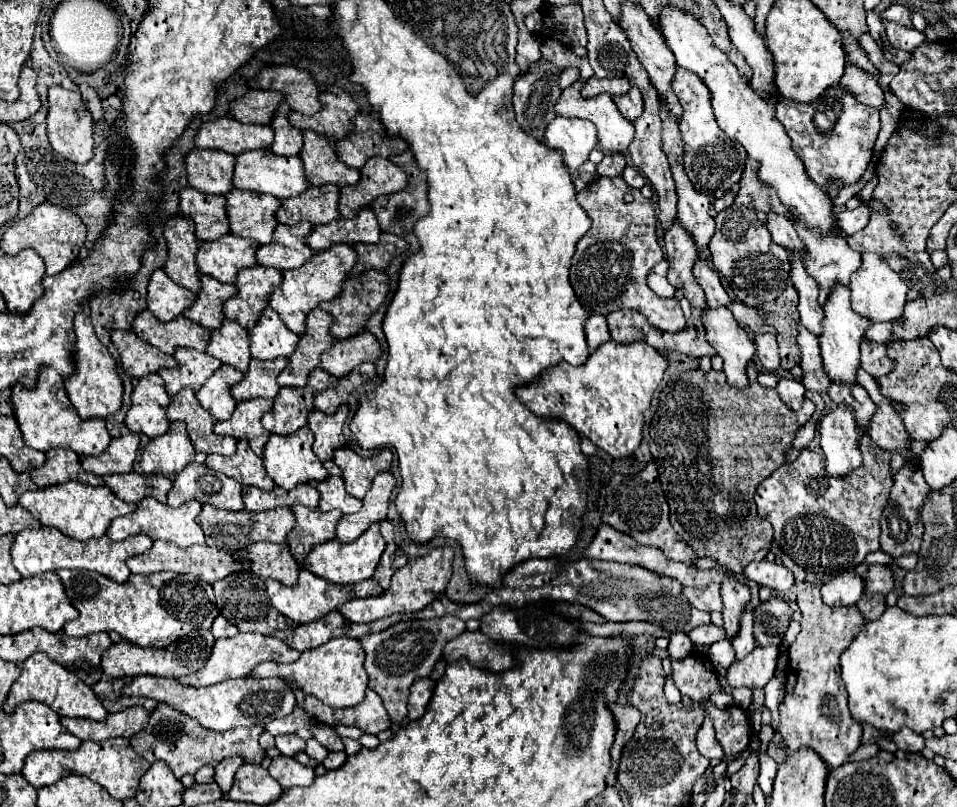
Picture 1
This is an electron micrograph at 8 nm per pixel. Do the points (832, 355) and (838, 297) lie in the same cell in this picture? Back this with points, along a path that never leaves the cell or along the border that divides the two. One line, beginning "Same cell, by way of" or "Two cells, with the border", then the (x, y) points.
Same cell, by way of (839, 355)

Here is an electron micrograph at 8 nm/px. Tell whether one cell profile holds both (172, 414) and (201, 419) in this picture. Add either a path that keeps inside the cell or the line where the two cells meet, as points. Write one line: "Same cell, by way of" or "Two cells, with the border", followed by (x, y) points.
Same cell, by way of (191, 414)

